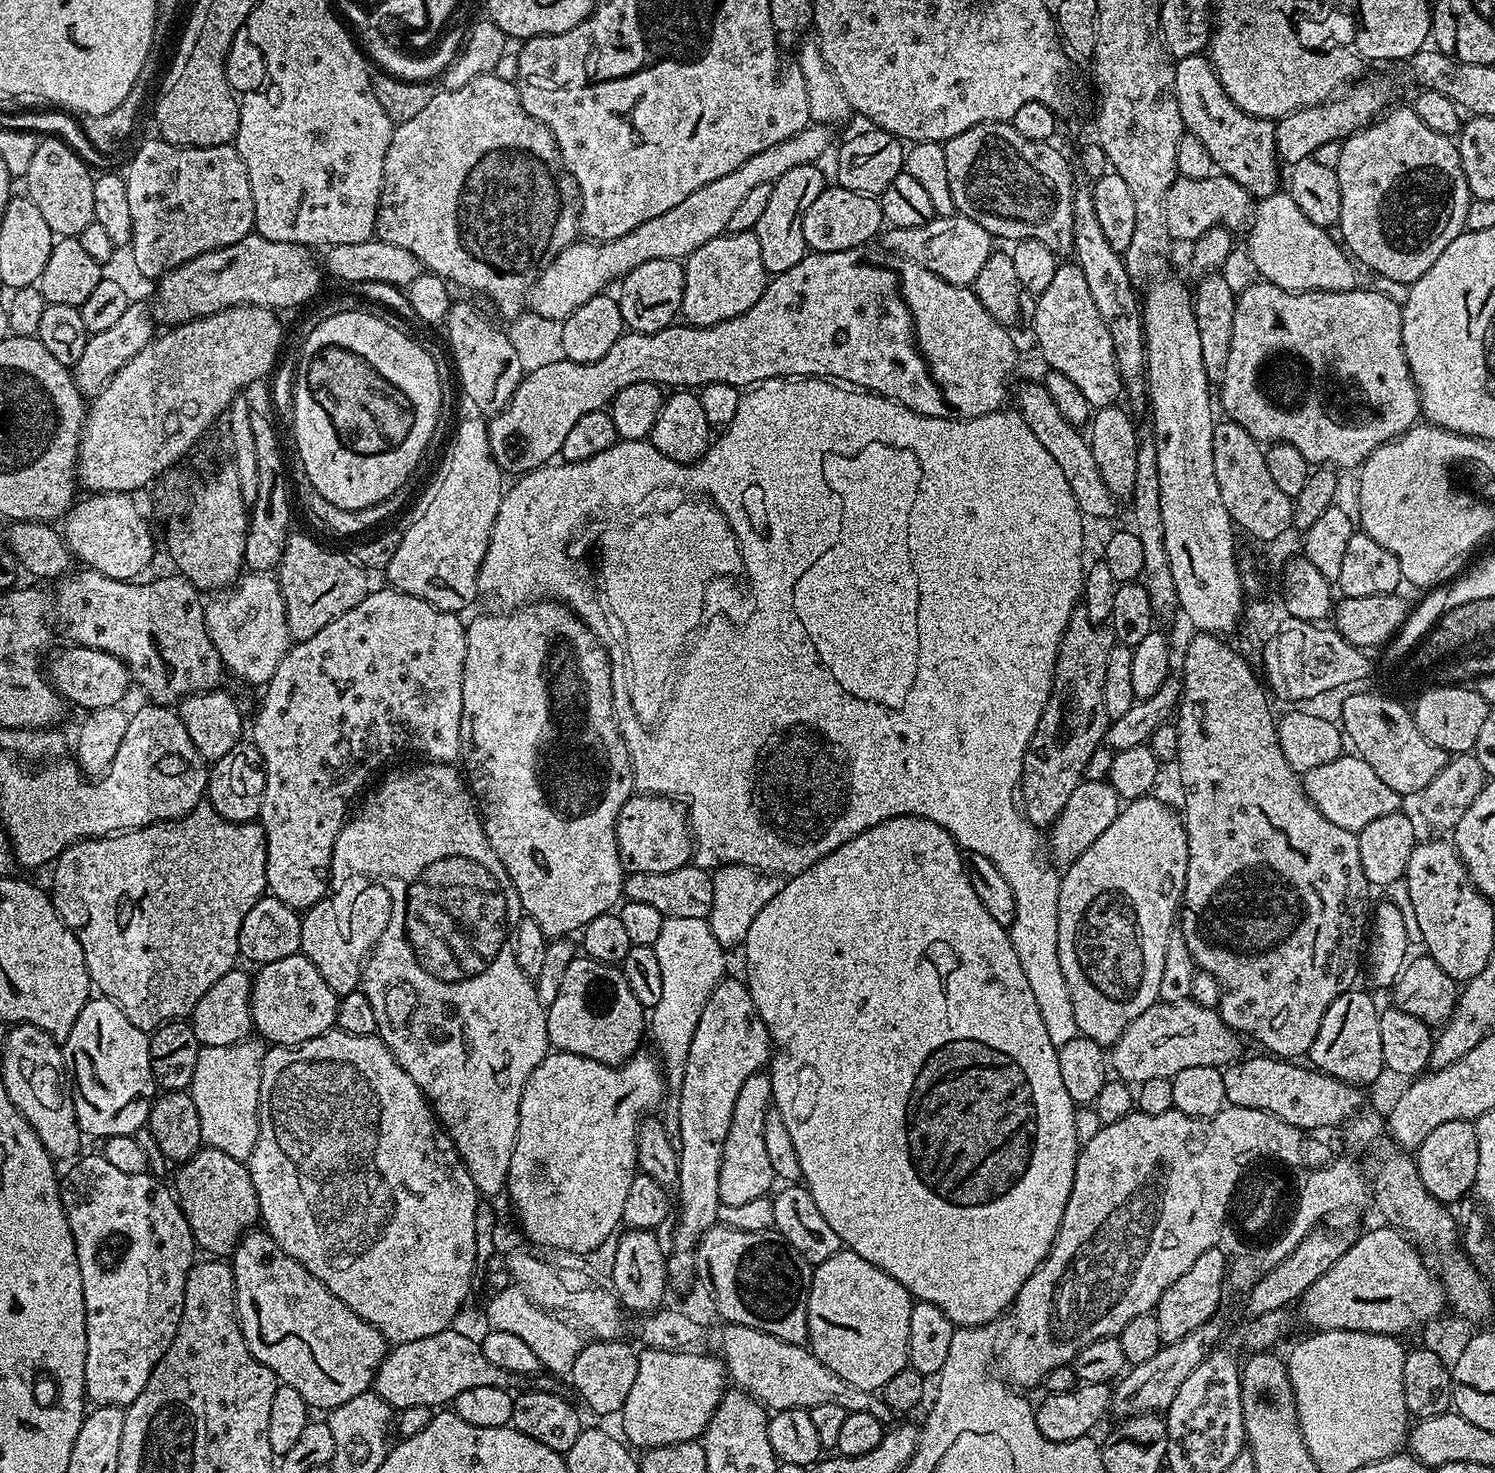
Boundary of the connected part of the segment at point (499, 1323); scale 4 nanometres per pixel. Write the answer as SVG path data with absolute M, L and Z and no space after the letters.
M509 1286L503 1288L501 1292L495 1293L491 1297L493 1300L488 1304L488 1325L489 1329L497 1328L506 1330L506 1334L518 1334L534 1354L538 1354L541 1365L549 1373L556 1372L571 1373L574 1366L574 1358L578 1358L582 1347L582 1339L572 1328L567 1328L564 1324L559 1324L549 1313L540 1308L527 1296L519 1286Z

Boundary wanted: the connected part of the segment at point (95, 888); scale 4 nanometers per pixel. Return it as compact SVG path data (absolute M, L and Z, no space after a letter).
M201 802L190 814L186 814L177 820L163 820L157 824L151 824L145 828L134 828L130 832L121 832L111 836L102 836L94 840L79 840L72 844L54 861L52 872L52 888L50 895L52 905L56 907L56 913L62 918L62 922L78 938L78 942L84 951L88 973L92 979L92 987L105 1000L112 1000L138 1026L142 1031L151 1033L162 1024L177 1018L191 1017L194 1006L222 974L231 972L237 967L240 956L240 931L246 914L265 895L268 887L266 878L266 838L264 829L259 823L232 824L224 820L212 809L212 805Z

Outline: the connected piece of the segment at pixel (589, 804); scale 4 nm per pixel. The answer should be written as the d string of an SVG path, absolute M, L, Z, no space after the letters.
M540 598L531 604L525 604L523 608L517 608L509 611L507 614L492 614L496 616L480 616L473 624L467 625L468 629L468 645L466 646L466 666L464 667L464 678L462 680L462 706L464 707L464 718L466 721L466 740L472 745L467 745L466 760L468 756L468 772L466 768L466 780L470 785L470 791L478 805L478 811L484 821L484 833L490 842L490 846L494 850L494 854L498 854L498 858L502 858L502 866L506 866L506 874L510 874L510 882L514 882L514 890L518 890L518 898L520 899L521 909L530 918L534 918L534 922L538 922L538 926L542 926L544 935L549 938L568 938L573 934L579 933L590 922L594 922L594 918L598 918L602 914L613 911L621 903L624 896L624 878L625 871L618 854L618 842L616 841L616 823L618 822L618 814L622 810L622 806L627 800L631 800L634 795L634 777L632 775L632 759L628 753L628 747L624 741L624 735L620 732L620 728L616 724L616 717L612 715L612 663L608 660L608 649L601 645L596 638L596 633L592 632L587 624L583 624L576 617L576 613L563 602L557 602L552 598Z

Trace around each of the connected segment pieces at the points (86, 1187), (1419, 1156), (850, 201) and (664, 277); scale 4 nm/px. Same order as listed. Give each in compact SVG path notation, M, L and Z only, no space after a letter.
M96 1154L96 1156L81 1155L69 1168L72 1169L65 1176L63 1173L59 1177L60 1201L72 1231L74 1246L78 1254L78 1270L82 1274L82 1298L86 1306L86 1378L84 1379L84 1391L87 1399L93 1405L115 1404L118 1408L127 1409L128 1405L134 1402L134 1398L138 1398L138 1394L142 1394L142 1390L146 1390L146 1382L150 1382L150 1374L154 1370L154 1366L158 1366L162 1354L166 1354L170 1342L174 1342L174 1334L178 1330L178 1322L182 1318L186 1278L197 1259L198 1245L196 1239L192 1237L192 1231L186 1222L184 1211L180 1209L180 1201L176 1199L173 1189L169 1185L167 1188L162 1181L155 1180L151 1171L142 1174L126 1174L123 1170L117 1170L115 1166L110 1166L110 1162L106 1162L103 1154Z
M1451 1120L1442 1122L1419 1146L1414 1149L1414 1159L1418 1178L1422 1178L1422 1186L1439 1204L1455 1205L1465 1199L1476 1187L1478 1174L1478 1134L1475 1123L1471 1120Z
M828 186L822 194L818 194L818 198L814 198L810 210L806 210L806 218L802 220L802 232L811 251L841 252L851 248L863 248L869 242L875 241L872 239L881 235L885 224L877 197L858 194L854 190L839 186Z
M654 258L629 272L619 281L618 303L625 329L633 332L657 332L673 327L675 316L681 315L684 293L684 264L670 258Z

